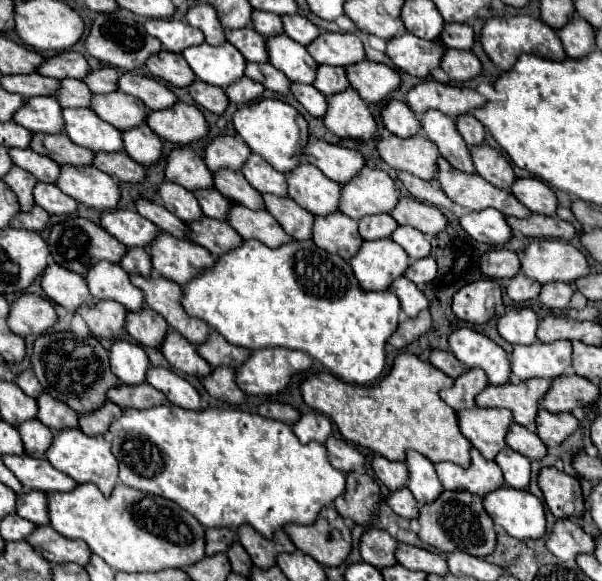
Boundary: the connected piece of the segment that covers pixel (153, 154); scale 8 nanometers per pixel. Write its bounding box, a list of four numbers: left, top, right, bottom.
[124,124,162,166]

